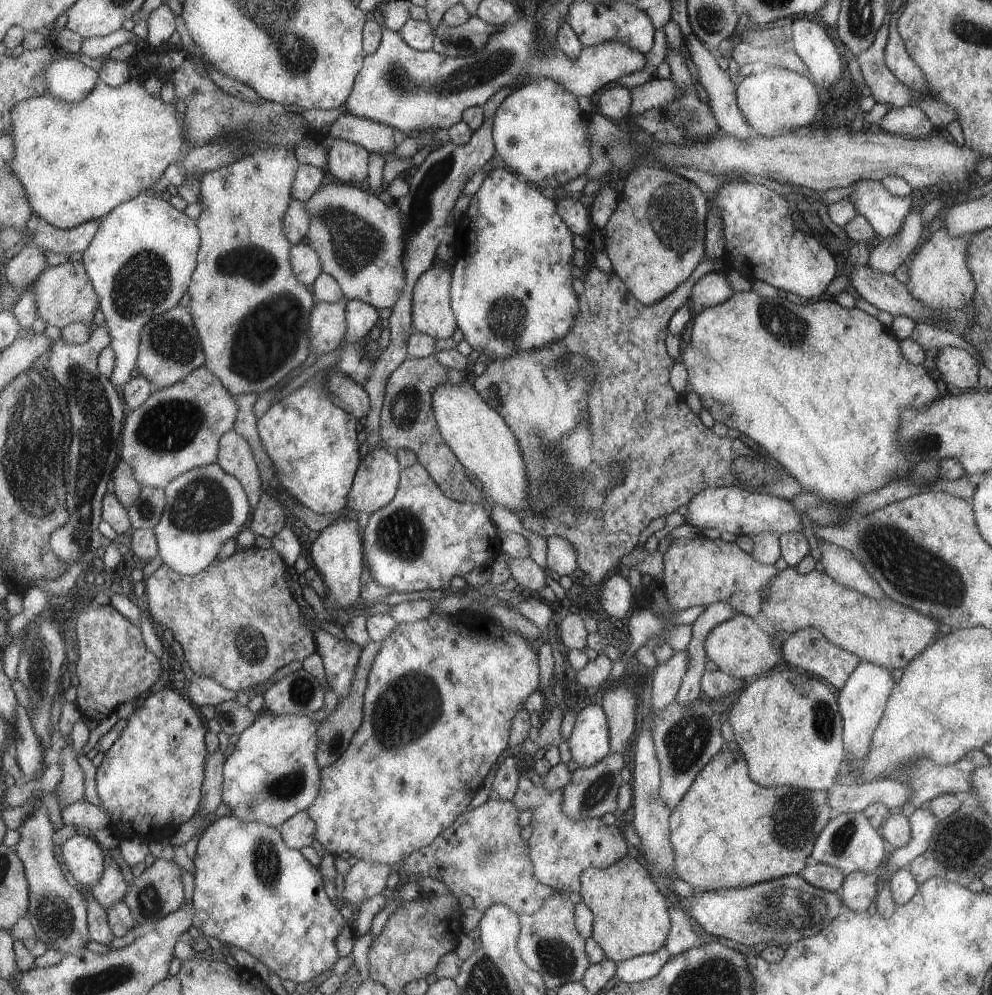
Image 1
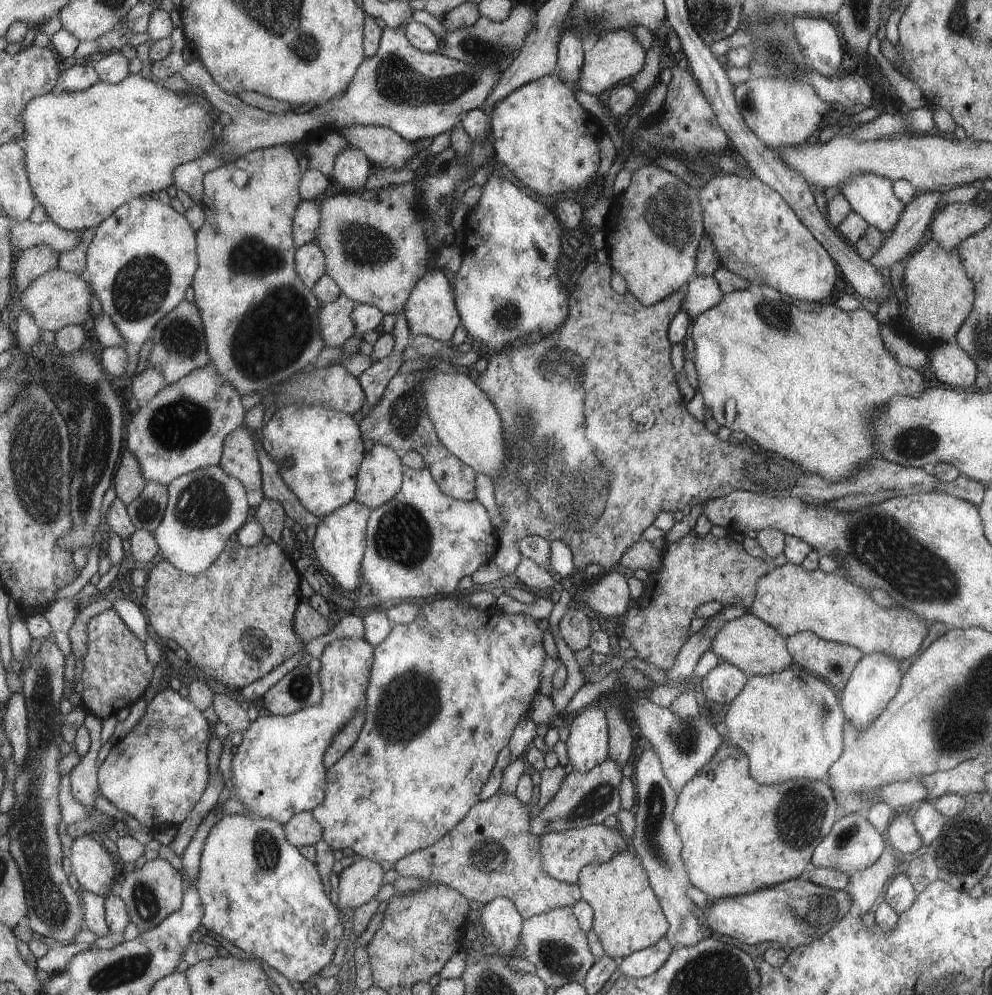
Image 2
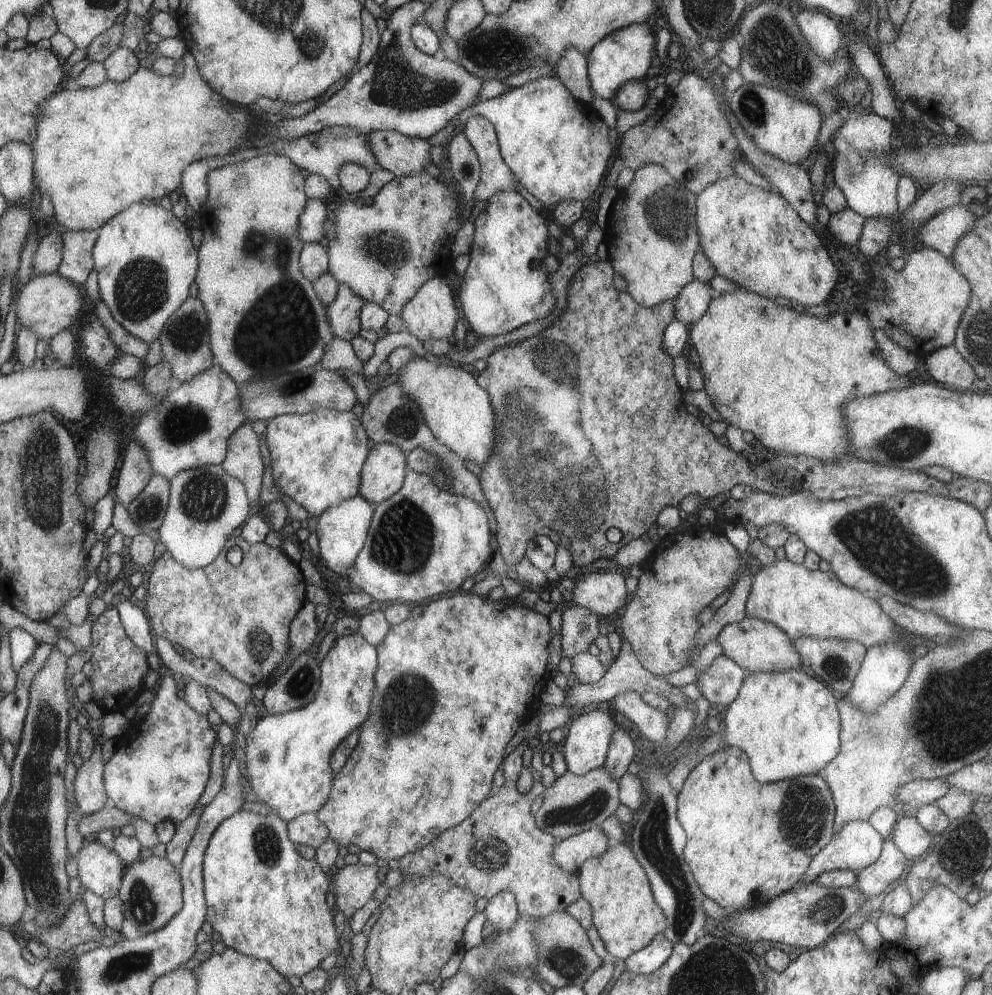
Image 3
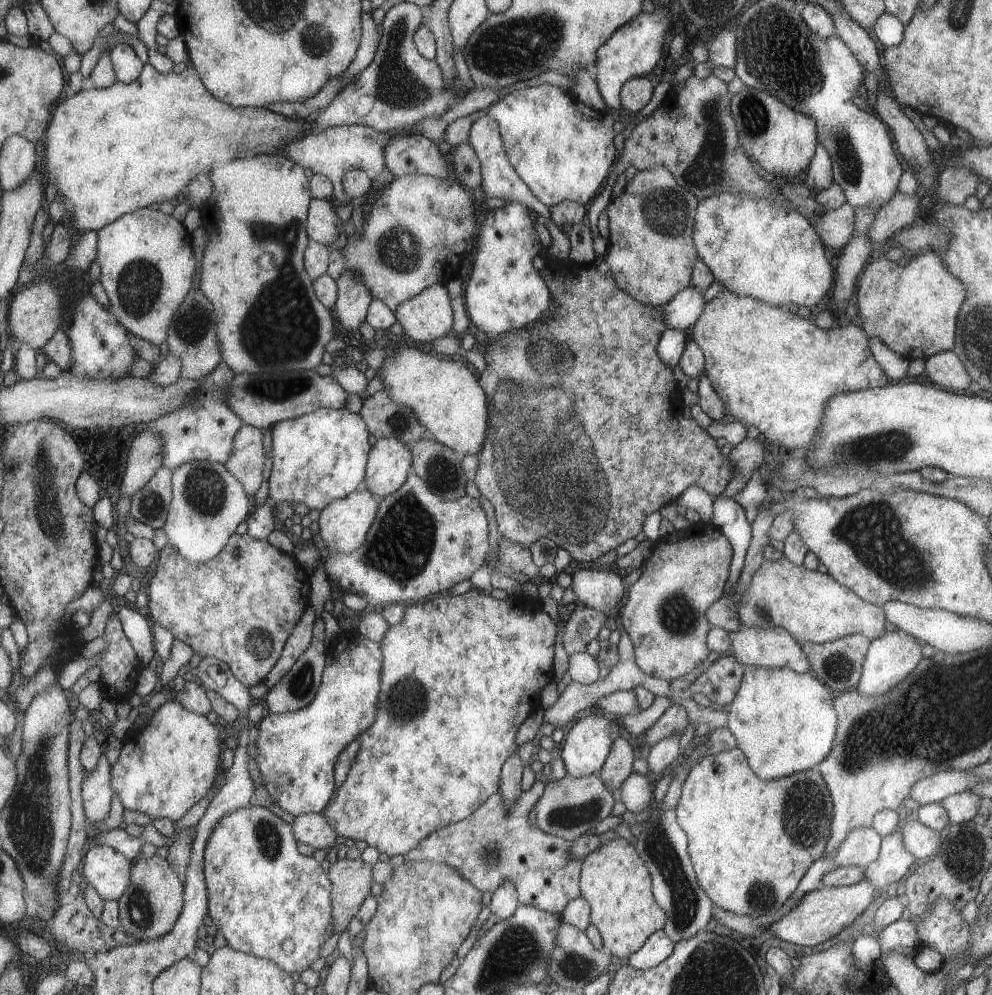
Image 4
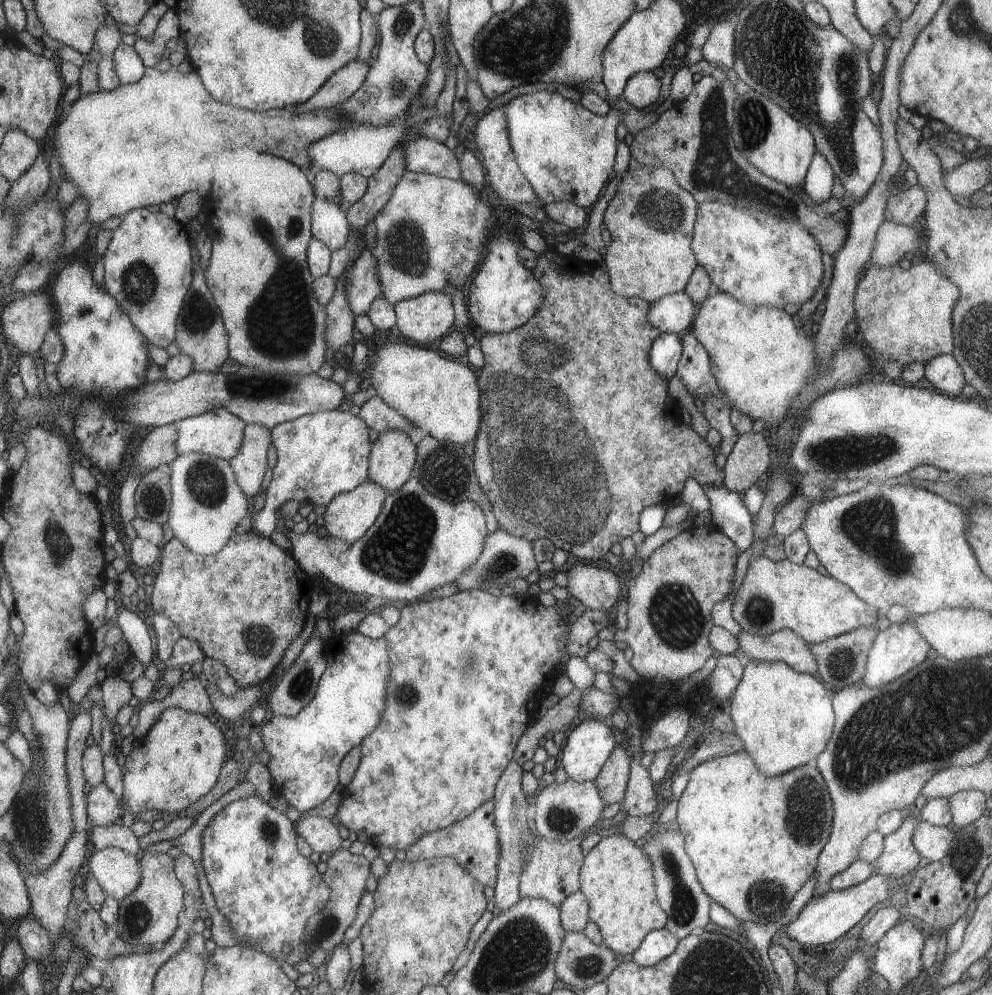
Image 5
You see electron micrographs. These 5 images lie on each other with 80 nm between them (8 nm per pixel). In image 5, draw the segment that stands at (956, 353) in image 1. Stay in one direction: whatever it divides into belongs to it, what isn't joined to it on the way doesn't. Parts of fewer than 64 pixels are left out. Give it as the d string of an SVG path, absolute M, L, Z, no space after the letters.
M951 353L941 354L931 358L924 365L924 377L943 394L958 397L966 381L963 370L957 364Z

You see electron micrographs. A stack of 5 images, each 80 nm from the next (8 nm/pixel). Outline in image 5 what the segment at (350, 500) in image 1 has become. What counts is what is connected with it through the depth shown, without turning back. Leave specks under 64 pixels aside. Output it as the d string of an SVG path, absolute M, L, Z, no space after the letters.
M385 430L371 446L367 480L383 488L385 494L399 489L415 465L415 446L409 436L399 430Z

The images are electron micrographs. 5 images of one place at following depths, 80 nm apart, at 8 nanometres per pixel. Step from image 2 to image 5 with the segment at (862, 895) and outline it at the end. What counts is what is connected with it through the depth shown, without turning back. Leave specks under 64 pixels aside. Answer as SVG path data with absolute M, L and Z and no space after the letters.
M908 816L894 832L884 836L881 854L876 859L875 865L871 864L873 875L900 878L914 870L922 858L911 844L911 832L918 821L918 818Z

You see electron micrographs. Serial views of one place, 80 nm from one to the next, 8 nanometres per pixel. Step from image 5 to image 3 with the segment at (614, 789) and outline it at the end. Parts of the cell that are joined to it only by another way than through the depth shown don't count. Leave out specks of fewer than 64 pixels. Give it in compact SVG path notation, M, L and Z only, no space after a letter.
M622 728L615 730L614 734L611 734L610 751L602 765L605 766L605 772L613 780L619 781L619 778L627 773L633 754L635 754L635 748L633 748L633 742L629 740L629 734L625 734Z

